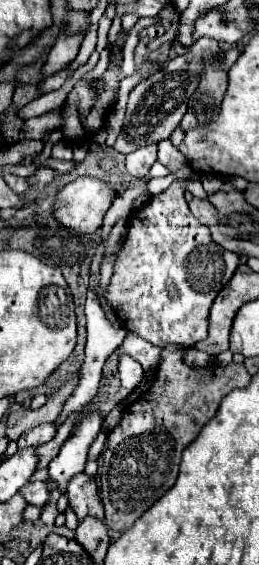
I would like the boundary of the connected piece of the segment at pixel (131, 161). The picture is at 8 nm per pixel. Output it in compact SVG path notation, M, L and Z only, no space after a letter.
M156 144L128 154L126 156L126 172L132 178L144 178L150 172L154 162L156 162Z

